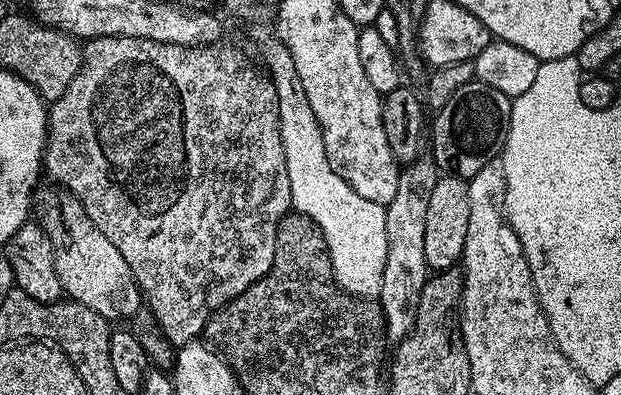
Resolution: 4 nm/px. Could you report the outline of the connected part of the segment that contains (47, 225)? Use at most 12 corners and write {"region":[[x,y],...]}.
{"region":[[72,194],[38,195],[64,295],[108,320],[145,299]]}

